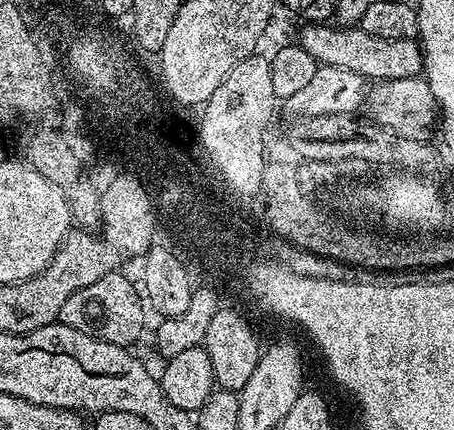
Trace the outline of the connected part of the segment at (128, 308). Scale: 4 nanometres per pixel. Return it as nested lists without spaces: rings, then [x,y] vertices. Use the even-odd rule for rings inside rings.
[[[120,270],[112,271],[95,281],[95,285],[87,285],[87,289],[79,289],[79,293],[67,297],[67,301],[63,301],[63,309],[59,309],[60,323],[71,325],[71,329],[79,329],[79,333],[87,333],[95,339],[117,346],[128,348],[133,345],[131,343],[145,331],[146,304],[139,294],[138,284],[136,287],[127,276],[121,274]]]

